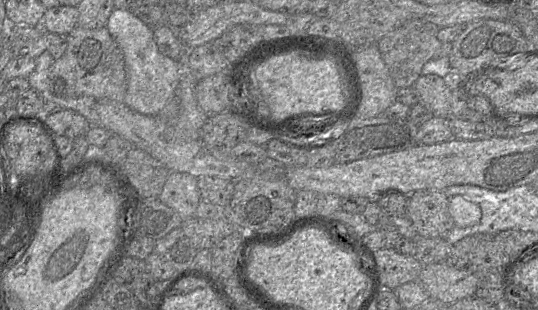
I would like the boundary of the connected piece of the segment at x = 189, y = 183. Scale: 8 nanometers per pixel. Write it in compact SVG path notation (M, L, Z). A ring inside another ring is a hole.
M171 172L158 199L183 218L194 217L202 200L197 178L183 172Z

